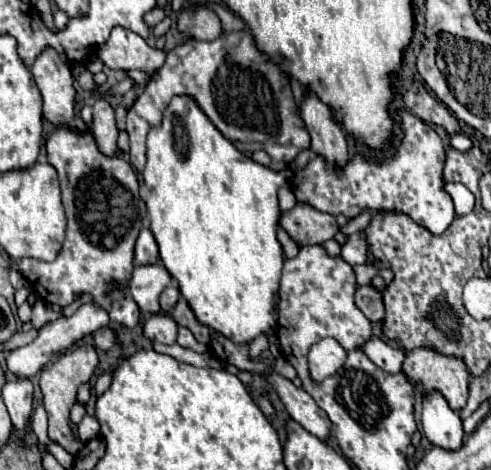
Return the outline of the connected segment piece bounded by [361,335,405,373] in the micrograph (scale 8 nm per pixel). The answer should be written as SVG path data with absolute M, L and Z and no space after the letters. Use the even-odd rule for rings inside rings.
M373 335L369 341L365 341L361 345L361 349L383 371L389 371L389 373L399 373L401 371L401 363L403 363L405 353L401 349L389 345L387 341L383 341L381 337Z

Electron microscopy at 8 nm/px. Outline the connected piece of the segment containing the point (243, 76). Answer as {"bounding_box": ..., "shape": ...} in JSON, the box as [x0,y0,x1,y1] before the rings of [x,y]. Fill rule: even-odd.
{"bounding_box":[127,33,309,171],"shape":[[[223,33],[215,41],[197,41],[191,39],[187,45],[175,47],[167,53],[167,59],[161,69],[157,69],[141,97],[133,103],[127,113],[127,133],[129,133],[129,161],[137,171],[143,171],[145,165],[145,137],[149,129],[159,127],[163,119],[163,109],[169,105],[173,95],[191,95],[211,119],[211,123],[243,153],[263,149],[269,153],[271,169],[285,169],[299,151],[309,149],[309,133],[303,127],[301,117],[297,115],[297,105],[291,93],[289,79],[283,75],[279,65],[269,61],[269,55],[259,51],[251,33]],[[225,55],[231,55],[231,61],[241,69],[233,87],[215,87],[215,73],[223,63]]]}

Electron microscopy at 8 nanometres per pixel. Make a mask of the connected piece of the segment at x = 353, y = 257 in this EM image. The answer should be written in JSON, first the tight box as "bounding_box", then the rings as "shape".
{"bounding_box":[341,233,367,265],"shape":[[[355,233],[347,239],[347,243],[341,249],[341,255],[349,265],[359,265],[359,263],[367,263],[367,241],[363,237],[363,233]]]}

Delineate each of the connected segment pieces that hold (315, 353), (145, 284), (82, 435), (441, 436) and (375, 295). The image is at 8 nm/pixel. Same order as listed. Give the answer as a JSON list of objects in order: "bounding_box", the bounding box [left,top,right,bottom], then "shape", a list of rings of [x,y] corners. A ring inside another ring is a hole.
[{"bounding_box":[309,337,347,381],"shape":[[[331,337],[321,339],[309,351],[311,377],[315,377],[315,381],[323,381],[323,377],[331,377],[331,373],[335,373],[335,369],[339,369],[339,365],[343,365],[345,359],[347,359],[347,351],[341,347],[341,343],[337,343]]]},{"bounding_box":[129,265,171,313],"shape":[[[143,265],[143,269],[135,269],[129,281],[129,291],[135,303],[141,309],[151,309],[151,313],[161,313],[159,295],[171,283],[169,271],[159,265]]]},{"bounding_box":[77,415,99,443],"shape":[[[85,415],[77,429],[79,440],[87,443],[89,439],[95,439],[99,435],[99,421],[93,415]]]},{"bounding_box":[421,391,463,449],"shape":[[[429,391],[421,399],[421,425],[425,437],[443,449],[459,449],[463,445],[463,425],[439,391]]]},{"bounding_box":[355,287,385,323],"shape":[[[357,287],[355,291],[355,305],[357,309],[371,321],[371,323],[381,323],[385,319],[385,307],[383,307],[383,297],[377,289],[371,287]]]}]

